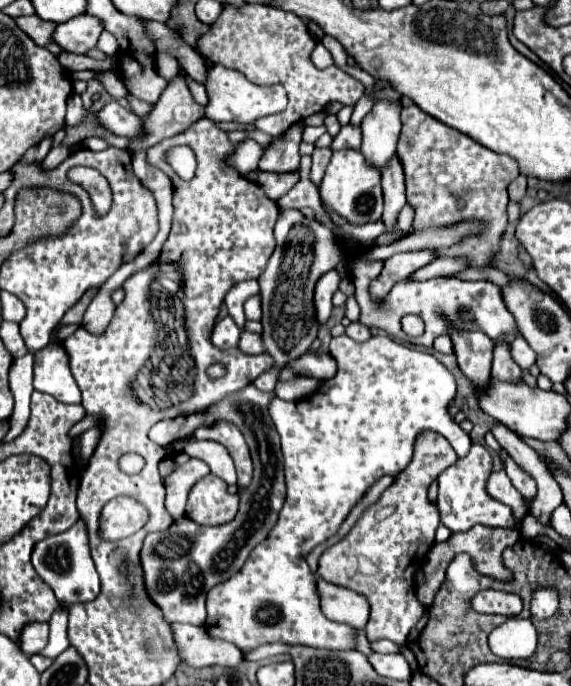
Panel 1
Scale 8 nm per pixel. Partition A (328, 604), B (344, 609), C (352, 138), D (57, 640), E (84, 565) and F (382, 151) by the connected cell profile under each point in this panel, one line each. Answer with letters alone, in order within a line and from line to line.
A B
C
D E
F

